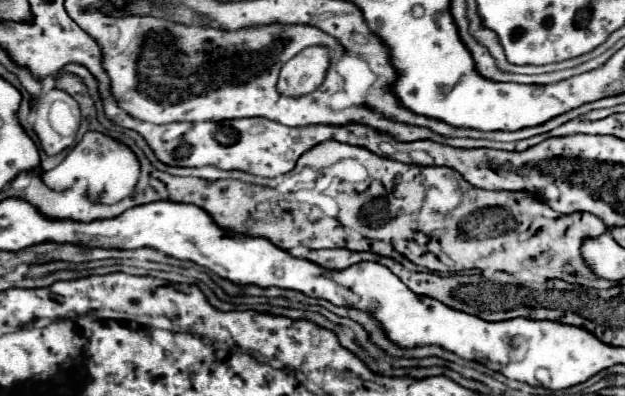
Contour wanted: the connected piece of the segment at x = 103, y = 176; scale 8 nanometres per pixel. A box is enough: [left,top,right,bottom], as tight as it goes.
[39,132,139,204]

